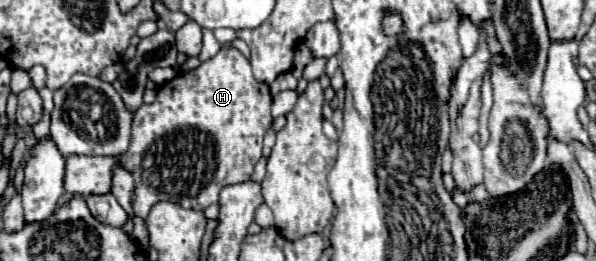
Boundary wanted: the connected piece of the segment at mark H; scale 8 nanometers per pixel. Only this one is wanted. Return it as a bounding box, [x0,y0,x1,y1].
[126,47,272,221]

